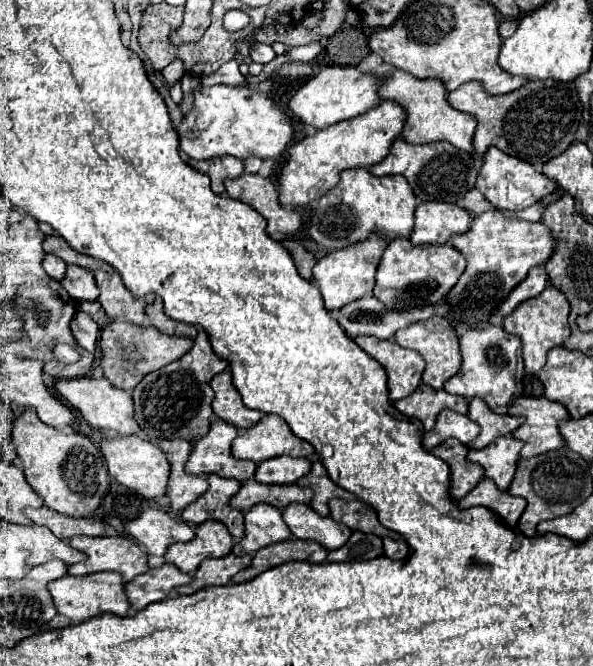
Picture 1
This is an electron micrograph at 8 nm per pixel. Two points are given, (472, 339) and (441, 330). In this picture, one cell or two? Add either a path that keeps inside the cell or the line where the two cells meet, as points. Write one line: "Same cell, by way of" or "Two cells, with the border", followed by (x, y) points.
Two cells, with the border (443, 389), (445, 382), (453, 378), (453, 376), (455, 376), (455, 374), (459, 372), (463, 361), (463, 357), (462, 355), (460, 355), (459, 334)

